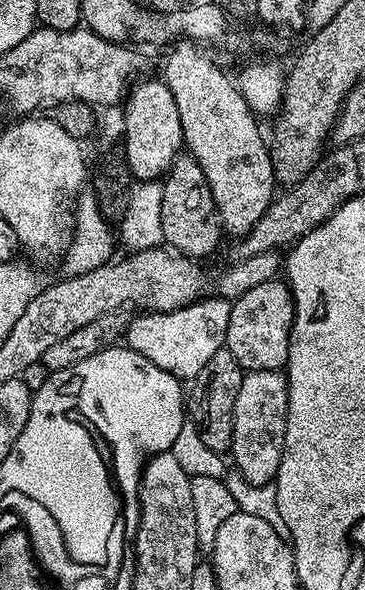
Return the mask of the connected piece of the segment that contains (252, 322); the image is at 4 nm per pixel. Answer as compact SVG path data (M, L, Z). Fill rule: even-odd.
M275 279L233 298L224 326L224 348L232 351L244 371L285 370L290 359L290 329L294 325L294 296L285 280Z

